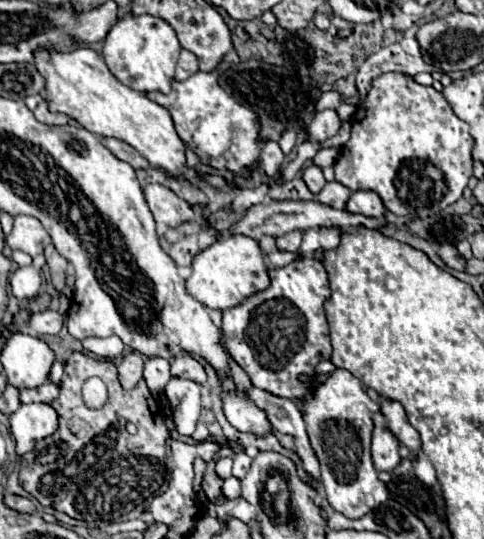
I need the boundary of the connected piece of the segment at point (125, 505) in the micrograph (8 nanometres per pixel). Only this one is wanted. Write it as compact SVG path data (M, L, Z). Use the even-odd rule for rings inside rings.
M73 352L71 358L65 362L65 374L61 378L61 394L59 398L55 398L55 402L51 402L51 406L59 414L59 428L55 434L41 440L41 452L33 450L21 458L21 472L19 472L21 486L31 496L35 496L43 506L53 506L55 510L65 512L77 520L117 522L121 516L131 512L145 498L149 498L161 488L161 484L165 482L165 466L161 462L161 456L165 456L167 452L165 442L169 440L169 430L165 426L157 400L149 392L145 380L141 380L133 390L123 390L117 380L117 368L113 362L95 360L91 356L85 356L83 352ZM91 376L99 376L101 380L105 380L109 388L109 400L101 410L87 408L81 398L81 386ZM129 422L135 424L137 428L135 434L127 432L125 426Z

